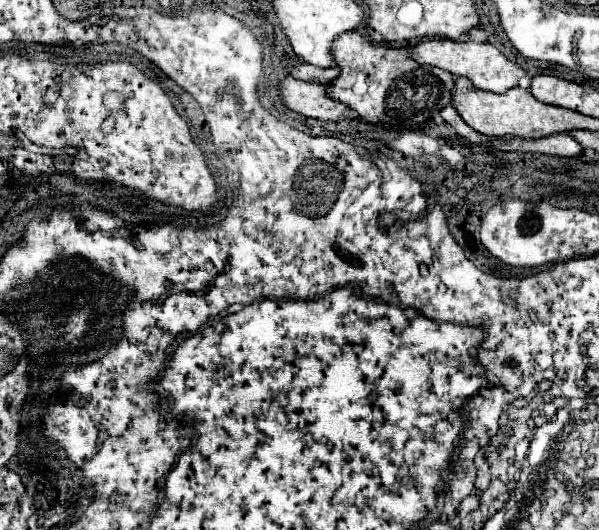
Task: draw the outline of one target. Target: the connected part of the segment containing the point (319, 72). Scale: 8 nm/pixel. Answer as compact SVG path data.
M299 65L291 71L291 77L301 79L301 81L313 81L313 83L331 83L333 79L339 77L339 67L331 67L331 69L323 69L323 67L315 67L315 65Z

